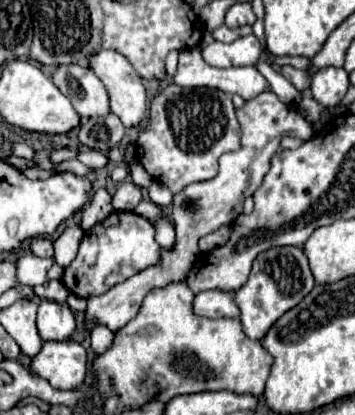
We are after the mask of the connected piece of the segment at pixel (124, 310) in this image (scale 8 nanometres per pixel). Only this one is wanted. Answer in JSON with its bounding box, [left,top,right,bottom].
[84,90,314,332]

